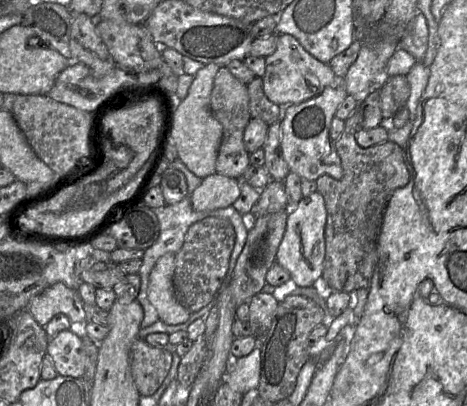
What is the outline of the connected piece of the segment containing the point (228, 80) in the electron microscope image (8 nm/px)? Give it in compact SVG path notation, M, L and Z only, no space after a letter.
M220 67L210 96L210 108L221 123L223 135L216 160L216 172L231 178L242 177L250 165L249 153L244 145L244 130L251 119L247 84L237 79L227 67Z

